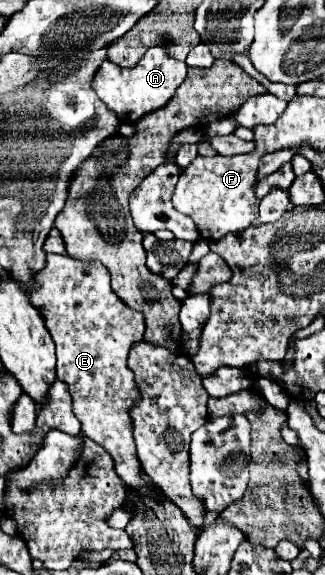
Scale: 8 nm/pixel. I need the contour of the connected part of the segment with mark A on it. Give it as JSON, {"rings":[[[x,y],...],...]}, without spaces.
{"rings":[[[150,47],[144,53],[144,57],[138,61],[138,65],[130,69],[118,67],[116,63],[106,59],[94,75],[92,89],[96,91],[100,101],[118,115],[120,121],[136,123],[146,113],[164,107],[172,99],[172,95],[176,93],[176,87],[180,87],[180,83],[186,77],[186,69],[188,65],[184,61],[176,61],[162,47]]]}

